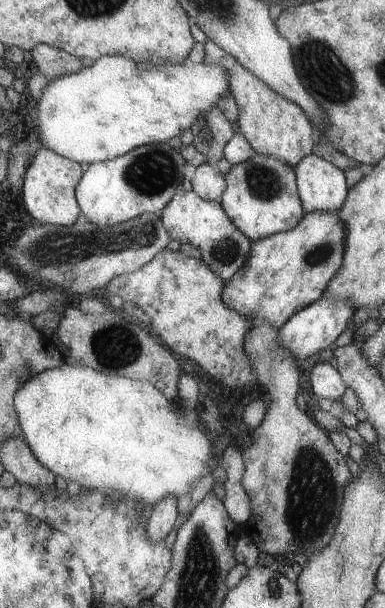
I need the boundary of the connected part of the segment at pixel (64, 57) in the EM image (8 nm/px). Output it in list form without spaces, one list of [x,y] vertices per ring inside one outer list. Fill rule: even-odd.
[[[47,44],[37,45],[31,54],[39,71],[43,72],[49,81],[75,73],[82,68],[77,57],[62,49],[49,47]]]

